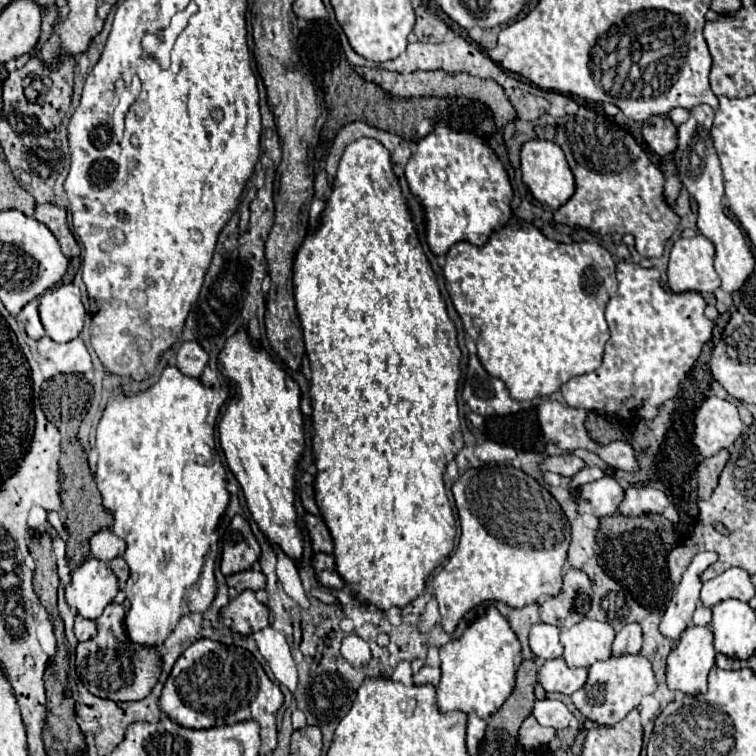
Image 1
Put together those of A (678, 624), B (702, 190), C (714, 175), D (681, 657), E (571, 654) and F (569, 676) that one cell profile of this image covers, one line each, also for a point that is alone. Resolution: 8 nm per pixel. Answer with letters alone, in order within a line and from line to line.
A
B C
D
E
F

